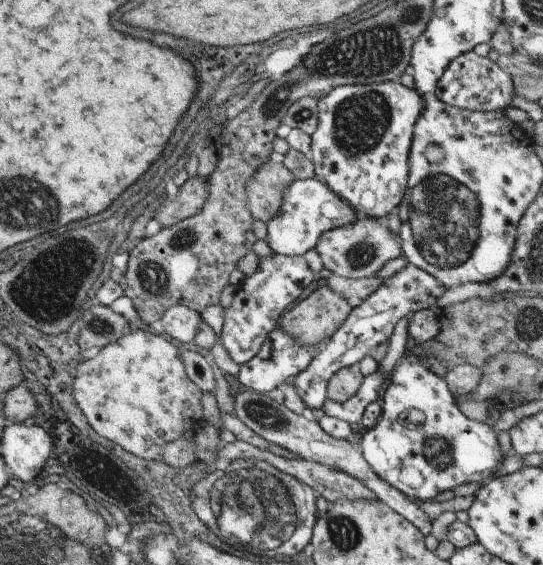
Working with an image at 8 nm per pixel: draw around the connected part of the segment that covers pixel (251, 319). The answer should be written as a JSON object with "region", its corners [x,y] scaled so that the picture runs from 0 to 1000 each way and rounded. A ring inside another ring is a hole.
{"region":[[[499,448],[479,457],[477,473],[436,510],[427,540],[413,552],[409,607],[424,632],[446,646],[464,635],[494,600],[523,547],[530,547],[556,515],[578,497],[578,483],[560,453],[525,453]]]}

